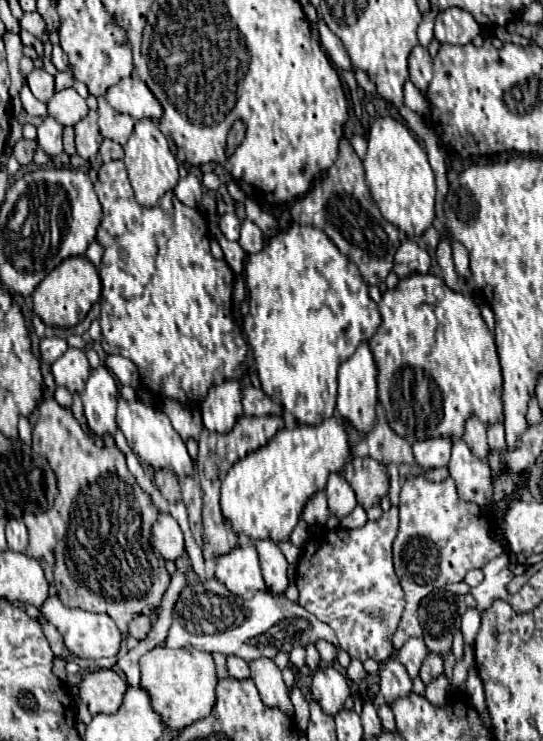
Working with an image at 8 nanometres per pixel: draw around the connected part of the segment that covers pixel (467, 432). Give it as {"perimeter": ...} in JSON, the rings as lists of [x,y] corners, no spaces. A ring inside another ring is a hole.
{"perimeter":[[[474,414],[466,420],[464,426],[464,436],[462,440],[470,446],[470,450],[474,452],[474,456],[484,458],[488,454],[488,442],[486,442],[486,426],[484,422],[480,422]]]}

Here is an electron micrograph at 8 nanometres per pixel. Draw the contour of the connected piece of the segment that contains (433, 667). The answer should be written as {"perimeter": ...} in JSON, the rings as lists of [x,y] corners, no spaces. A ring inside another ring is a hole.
{"perimeter":[[[428,654],[422,668],[420,668],[420,678],[424,680],[424,684],[428,684],[432,678],[440,676],[444,670],[442,670],[442,656],[438,654]]]}

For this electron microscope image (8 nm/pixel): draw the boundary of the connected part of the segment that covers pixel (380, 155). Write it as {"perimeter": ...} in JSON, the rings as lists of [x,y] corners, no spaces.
{"perimeter":[[[378,118],[370,126],[368,152],[364,158],[366,184],[370,194],[380,208],[382,216],[406,232],[408,236],[420,236],[432,226],[434,220],[434,196],[436,176],[428,164],[426,150],[410,134],[410,130],[394,118]]]}

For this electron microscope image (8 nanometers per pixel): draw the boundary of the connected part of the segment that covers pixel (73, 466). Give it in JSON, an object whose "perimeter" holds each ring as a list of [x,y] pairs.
{"perimeter":[[[44,398],[38,410],[40,418],[32,432],[32,450],[44,456],[52,466],[58,480],[58,496],[50,510],[26,518],[26,528],[30,534],[26,554],[32,558],[44,558],[54,568],[58,596],[66,606],[108,614],[122,632],[122,652],[126,652],[128,622],[136,614],[150,616],[160,606],[162,596],[170,586],[170,576],[162,566],[162,558],[156,560],[156,552],[150,548],[150,528],[156,522],[158,508],[148,500],[148,494],[142,492],[134,476],[126,470],[124,454],[118,448],[98,446],[92,438],[88,438],[78,420],[72,416],[70,408],[60,408],[54,398]]]}

